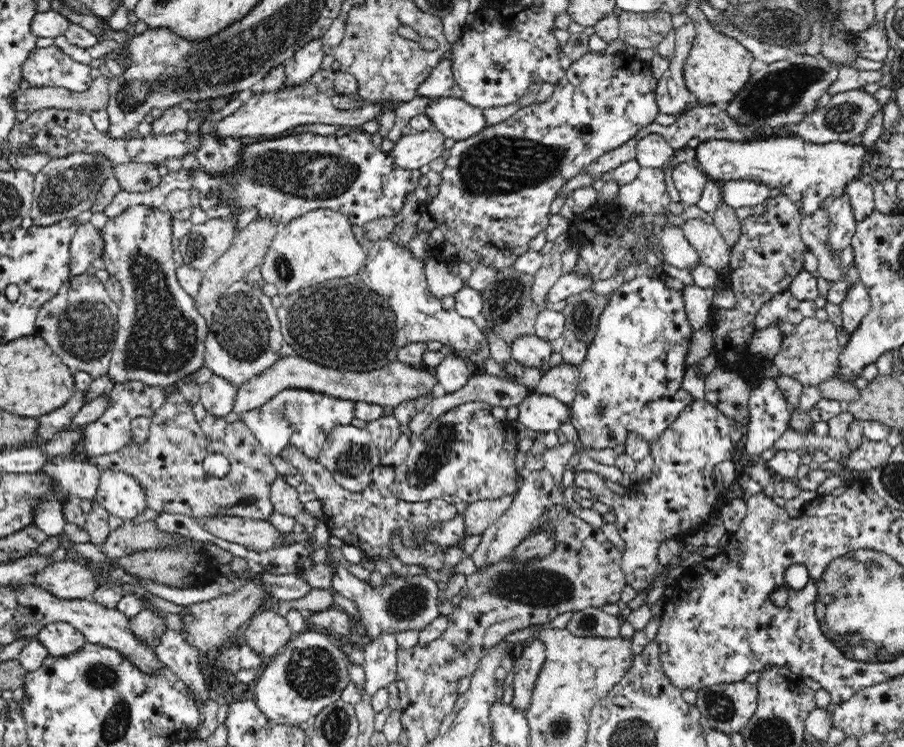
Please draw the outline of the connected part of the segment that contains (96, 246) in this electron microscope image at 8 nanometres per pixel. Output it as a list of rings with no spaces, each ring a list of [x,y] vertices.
[[[91,222],[80,224],[70,243],[71,274],[78,275],[86,272],[94,258],[99,256],[104,245],[100,231]]]

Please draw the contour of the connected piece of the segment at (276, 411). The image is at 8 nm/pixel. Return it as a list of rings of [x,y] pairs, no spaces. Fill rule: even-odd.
[[[290,388],[278,391],[260,408],[241,413],[240,420],[246,423],[268,456],[278,456],[286,448],[296,448],[316,461],[331,430],[352,422],[354,403],[311,390]]]

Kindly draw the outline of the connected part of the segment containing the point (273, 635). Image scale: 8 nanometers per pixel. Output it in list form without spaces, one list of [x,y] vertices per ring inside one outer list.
[[[276,608],[260,610],[250,618],[246,632],[247,646],[268,660],[282,652],[294,637],[286,617],[278,614]]]

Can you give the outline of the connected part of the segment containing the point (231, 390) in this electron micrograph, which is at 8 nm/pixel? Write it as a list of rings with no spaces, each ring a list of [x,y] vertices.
[[[218,375],[201,384],[199,401],[204,405],[207,414],[225,417],[233,411],[235,396],[239,385]]]

